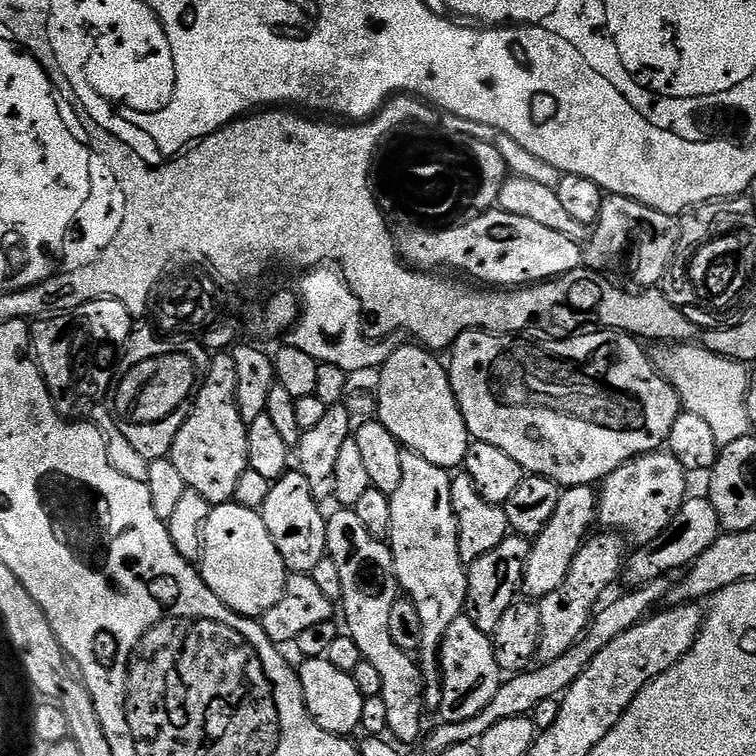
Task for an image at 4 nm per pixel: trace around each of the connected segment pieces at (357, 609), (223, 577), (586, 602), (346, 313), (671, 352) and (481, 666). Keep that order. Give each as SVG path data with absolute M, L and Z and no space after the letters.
M341 507L336 511L340 512L327 517L326 542L327 556L332 559L334 566L338 566L338 574L342 578L343 623L346 625L347 635L358 642L361 657L370 662L370 666L374 666L374 670L378 670L382 678L379 695L386 702L386 722L391 739L400 746L412 744L416 739L419 741L425 731L420 719L426 713L426 685L419 663L409 653L394 646L394 638L390 638L390 610L398 598L392 549L385 541L374 538L374 534L367 532L355 510Z
M235 502L217 504L212 509L210 518L204 527L204 550L198 561L200 576L240 616L259 618L284 597L284 587L290 575L288 567L282 562L282 554L278 554L278 546L274 546L274 538L270 538L270 530L266 530L266 522L255 508L238 506Z
M604 530L599 534L601 536L589 535L584 541L574 562L570 562L570 570L562 586L558 586L558 590L550 590L550 594L546 594L538 601L542 618L542 634L538 638L536 660L540 664L549 664L554 662L554 658L562 658L566 650L573 648L583 638L589 624L592 623L598 605L605 599L604 591L615 580L621 579L622 569L626 563L625 537L611 530Z
M321 266L311 269L305 276L308 277L298 287L302 307L300 319L290 332L291 347L306 350L306 354L320 363L333 364L346 373L383 366L390 358L393 341L384 338L377 342L366 335L366 328L360 325L362 313L359 307L354 306L353 294L345 284L343 275L335 267Z
M676 342L671 346L660 346L654 352L654 363L661 376L674 386L674 390L680 395L680 402L683 411L698 414L714 430L714 438L723 446L730 442L738 442L738 438L749 435L754 426L748 417L748 372L743 363L739 360L728 360L724 356L719 356L712 352L711 347L703 346L699 348L696 342Z
M461 614L450 622L450 630L442 638L438 649L440 662L440 707L439 719L445 724L457 724L474 718L474 714L482 714L486 706L490 706L490 698L498 694L502 683L502 673L498 666L498 658L494 658L494 646L489 633L478 630L474 622L470 622L467 614Z

